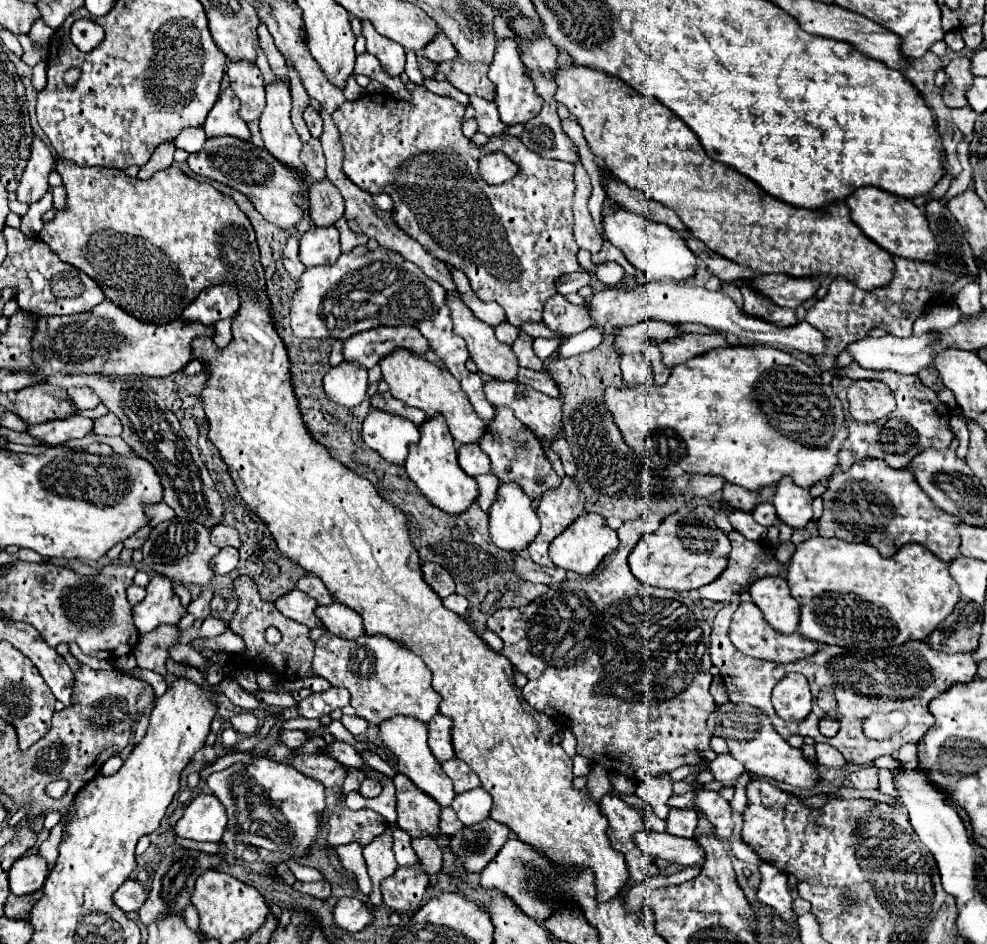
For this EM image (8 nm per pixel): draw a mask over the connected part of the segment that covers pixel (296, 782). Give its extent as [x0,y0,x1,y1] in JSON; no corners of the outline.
[208,756,326,858]

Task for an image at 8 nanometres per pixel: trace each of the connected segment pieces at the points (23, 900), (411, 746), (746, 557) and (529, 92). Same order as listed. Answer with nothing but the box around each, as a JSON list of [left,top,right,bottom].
[[4,892,40,920],[380,716,454,808],[698,530,780,602],[488,38,542,126]]

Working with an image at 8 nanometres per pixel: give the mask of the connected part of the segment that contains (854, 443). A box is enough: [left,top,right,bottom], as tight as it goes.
[840,370,954,470]

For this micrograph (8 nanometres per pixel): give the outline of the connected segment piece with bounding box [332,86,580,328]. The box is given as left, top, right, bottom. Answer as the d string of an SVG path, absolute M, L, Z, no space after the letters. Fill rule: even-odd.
M416 86L416 90L412 92L412 98L406 102L406 100L396 100L392 98L390 94L366 94L354 102L344 102L344 106L340 106L340 110L336 110L336 114L332 116L338 130L340 130L340 138L342 138L342 144L344 144L344 172L346 176L356 184L360 186L362 190L366 190L368 194L378 194L378 192L386 192L388 196L392 196L392 202L394 202L394 208L392 208L392 220L396 226L400 226L400 230L404 234L408 234L412 240L416 240L418 244L422 244L422 248L426 252L430 252L434 258L454 266L456 270L462 270L468 280L470 280L470 286L472 290L476 292L476 296L482 300L482 302L498 302L504 310L506 310L506 320L514 326L522 326L526 320L532 320L532 322L540 322L542 320L542 310L544 310L544 302L556 294L554 290L554 282L564 276L564 274L570 274L570 272L576 272L580 270L580 264L576 260L576 254L578 254L578 246L572 238L572 194L574 194L574 182L572 182L572 164L570 162L560 162L560 160L546 160L546 158L540 158L538 154L530 152L524 148L524 144L516 138L516 136L492 136L488 140L488 144L484 146L476 146L472 140L468 140L464 134L462 134L462 116L466 112L466 106L456 102L454 98L446 98L446 96L438 96L438 94L432 94L430 90L426 90L424 86ZM490 152L504 152L508 154L508 158L512 162L518 164L518 174L504 182L504 184L498 184L498 186L488 186L480 176L478 176L478 158L482 154L490 154Z

